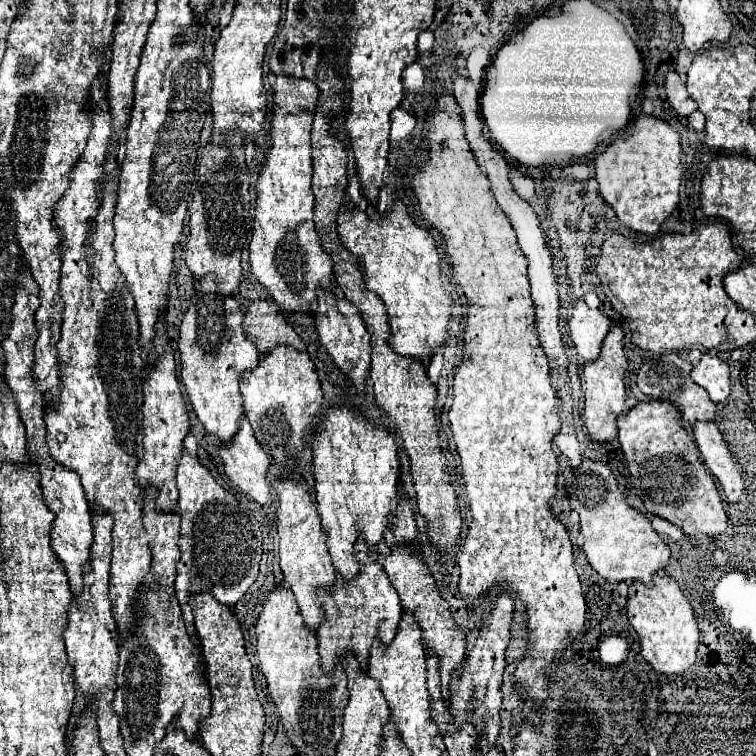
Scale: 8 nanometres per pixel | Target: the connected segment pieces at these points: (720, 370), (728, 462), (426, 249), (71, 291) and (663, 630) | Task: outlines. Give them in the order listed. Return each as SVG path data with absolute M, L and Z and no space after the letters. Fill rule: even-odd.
M702 355L692 371L692 379L710 393L714 403L724 403L730 395L730 369L724 361L712 355Z
M716 419L712 423L696 423L694 439L700 449L700 457L704 459L704 465L718 481L722 481L722 489L728 503L740 503L740 495L746 489L744 475L728 443L724 441L720 429L716 427ZM726 481L736 481L736 483L726 483Z
M398 198L395 199L392 209L386 213L386 217L382 217L376 211L376 207L368 207L362 211L360 207L342 205L340 213L338 213L338 233L342 237L344 247L356 255L358 265L364 271L366 287L370 291L374 291L376 295L380 295L382 301L386 303L390 329L392 329L390 347L396 353L406 355L406 357L430 359L432 351L436 351L438 347L442 347L446 343L446 339L448 339L446 327L452 317L452 303L440 283L440 265L438 265L440 257L436 253L432 235L412 221L406 206Z
M104 71L92 81L92 95L88 101L88 117L92 119L92 131L88 143L74 169L70 171L70 185L64 191L62 199L54 209L54 225L60 233L60 295L64 299L62 311L62 335L56 345L58 363L60 363L60 397L56 407L44 409L46 421L46 441L54 461L66 469L76 471L82 477L82 487L90 505L100 505L102 511L114 517L114 527L110 531L114 543L112 569L110 569L110 601L114 619L118 623L120 637L130 631L130 599L136 595L138 583L144 581L150 573L150 547L146 543L144 525L142 525L142 503L140 503L140 485L136 481L136 465L142 455L142 349L138 345L138 317L134 307L134 297L126 287L122 271L114 263L114 227L112 217L116 209L116 187L118 187L118 161L112 155L110 147L114 143L112 133L112 115L108 111L108 81Z
M656 575L652 587L646 587L640 581L630 585L628 593L628 621L636 629L640 637L642 657L660 673L684 673L696 661L698 651L698 623L688 603L686 595L682 593L676 579L668 575Z

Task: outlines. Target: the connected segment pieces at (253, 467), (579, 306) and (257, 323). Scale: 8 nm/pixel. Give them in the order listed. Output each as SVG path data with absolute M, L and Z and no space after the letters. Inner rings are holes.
M246 415L240 417L240 431L232 437L232 443L220 445L220 457L232 483L258 503L270 503L270 483L266 481L270 457L254 437Z
M578 301L576 305L572 305L572 319L568 319L568 325L572 325L572 329L568 329L568 339L578 339L578 343L582 345L582 353L578 353L578 349L576 349L576 355L582 355L586 361L594 361L598 355L600 355L600 349L602 349L602 341L604 341L604 337L608 335L608 331L610 331L610 317L608 315L604 315L600 309L592 309L592 307L588 307L586 303L582 303L582 301ZM590 333L598 333L596 335L596 341L600 341L600 349L598 349L598 353L596 353L596 349L594 349L594 345L592 345L592 337L590 337Z
M256 299L250 303L244 319L244 329L250 337L256 337L262 349L270 347L272 341L274 341L274 347L292 345L296 349L306 349L304 341L294 331L294 325L284 317L284 309L264 299Z

